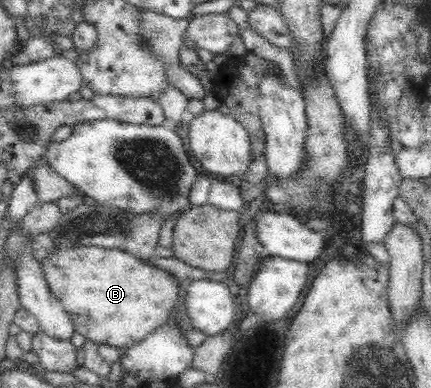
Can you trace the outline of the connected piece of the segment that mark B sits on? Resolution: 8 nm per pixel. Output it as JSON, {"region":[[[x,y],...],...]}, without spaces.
{"region":[[[92,245],[68,249],[55,247],[39,262],[48,287],[72,319],[76,333],[96,344],[104,343],[120,349],[131,346],[174,314],[178,280],[166,270],[124,251]]]}

